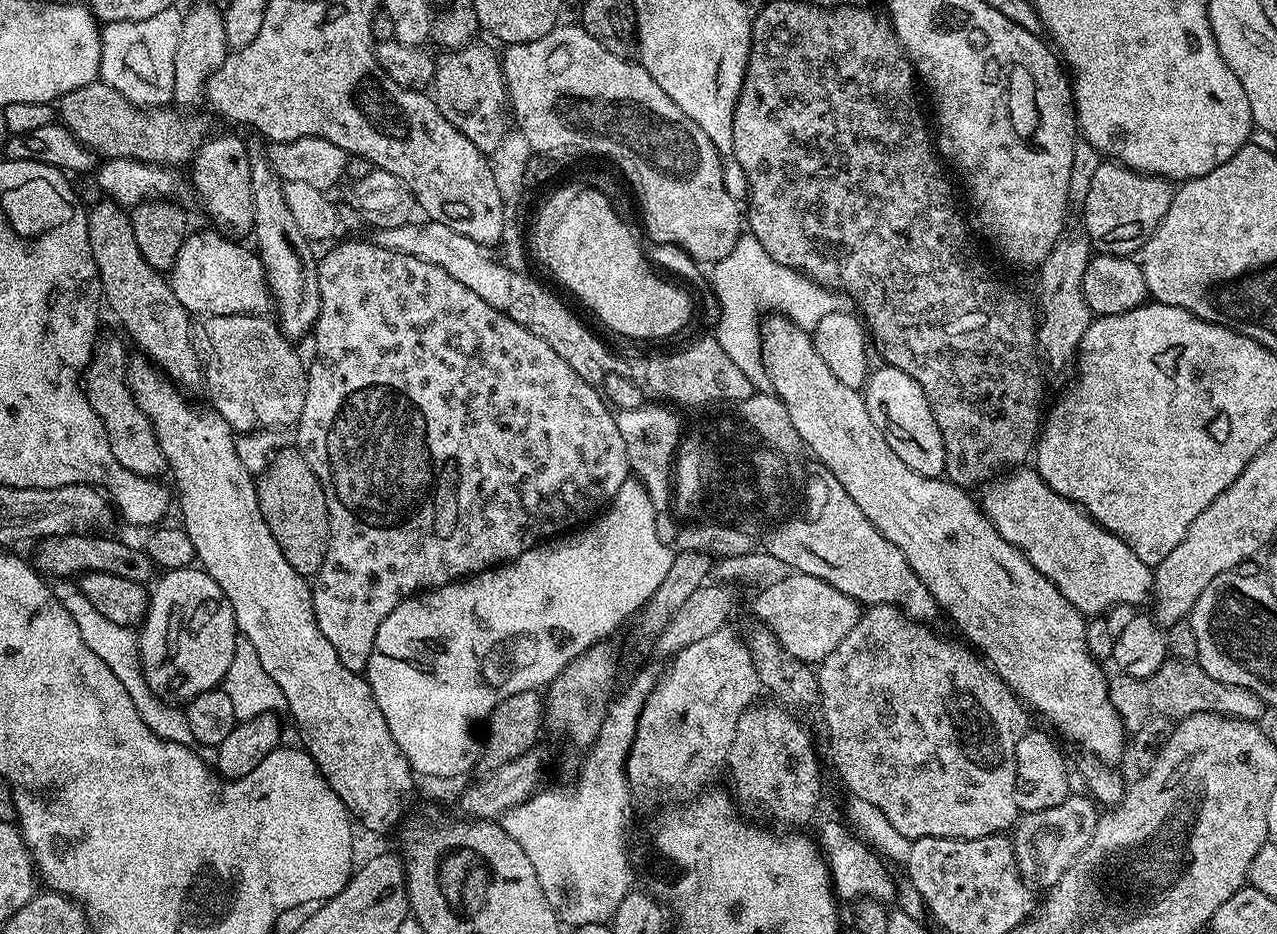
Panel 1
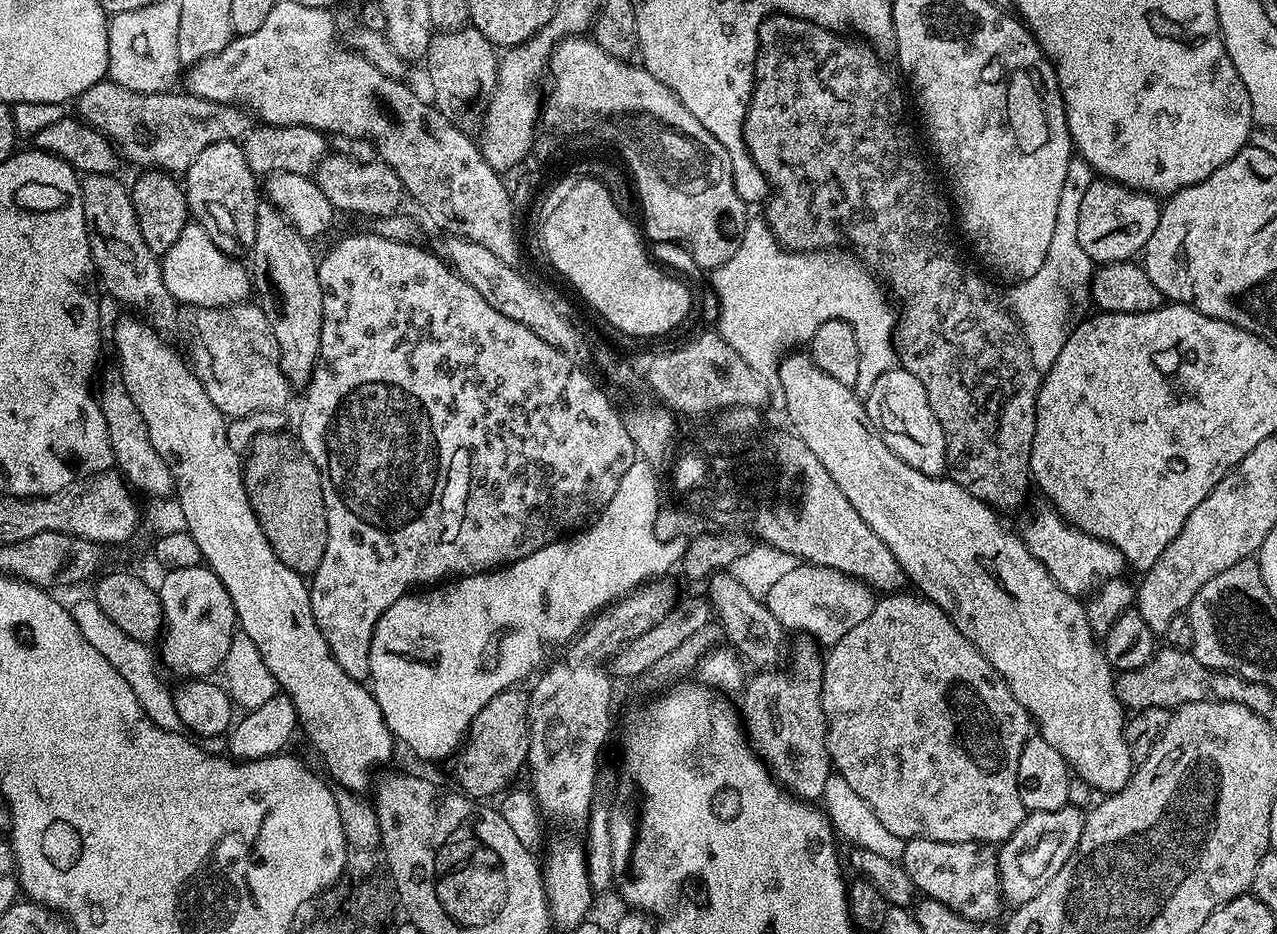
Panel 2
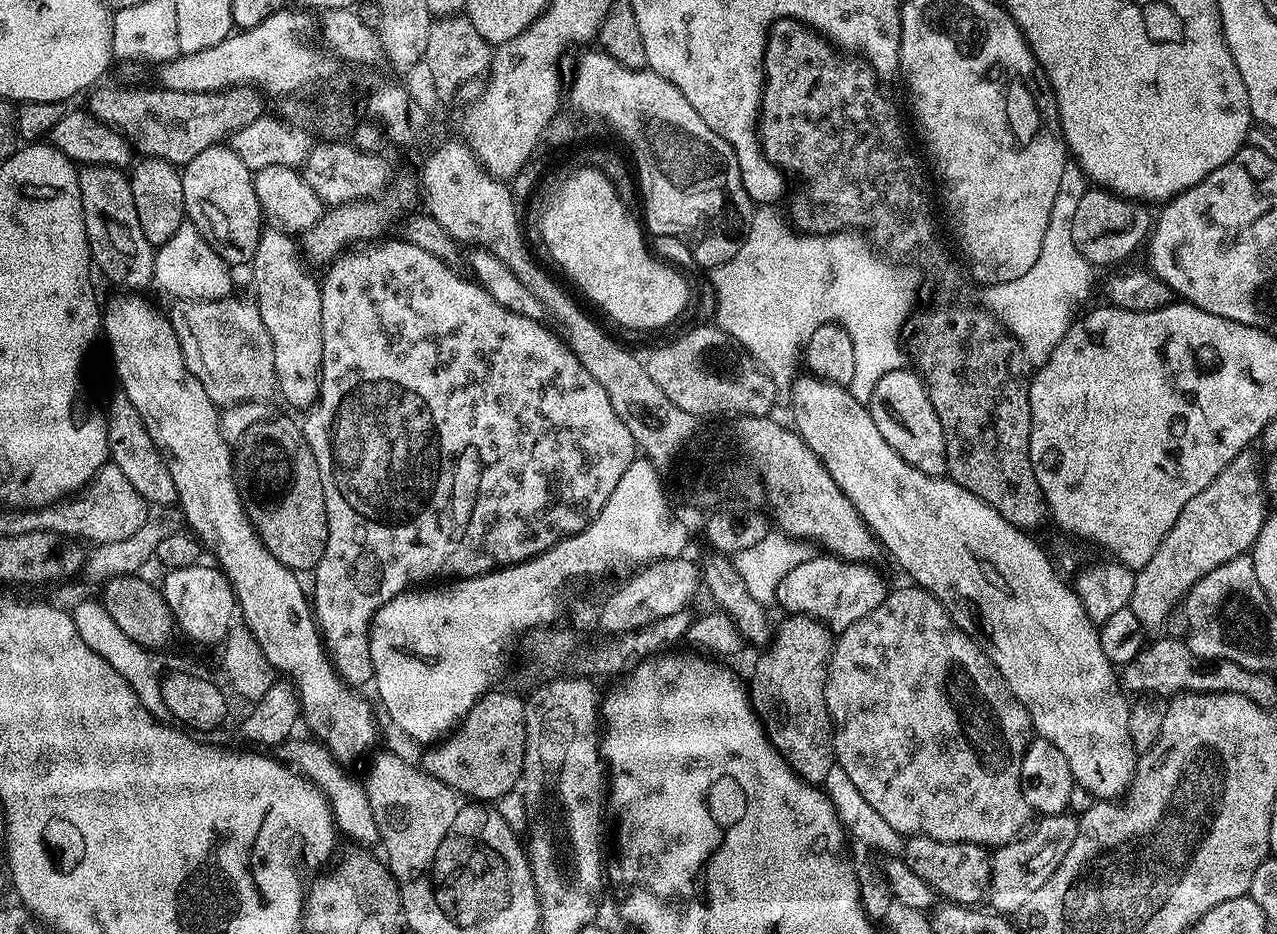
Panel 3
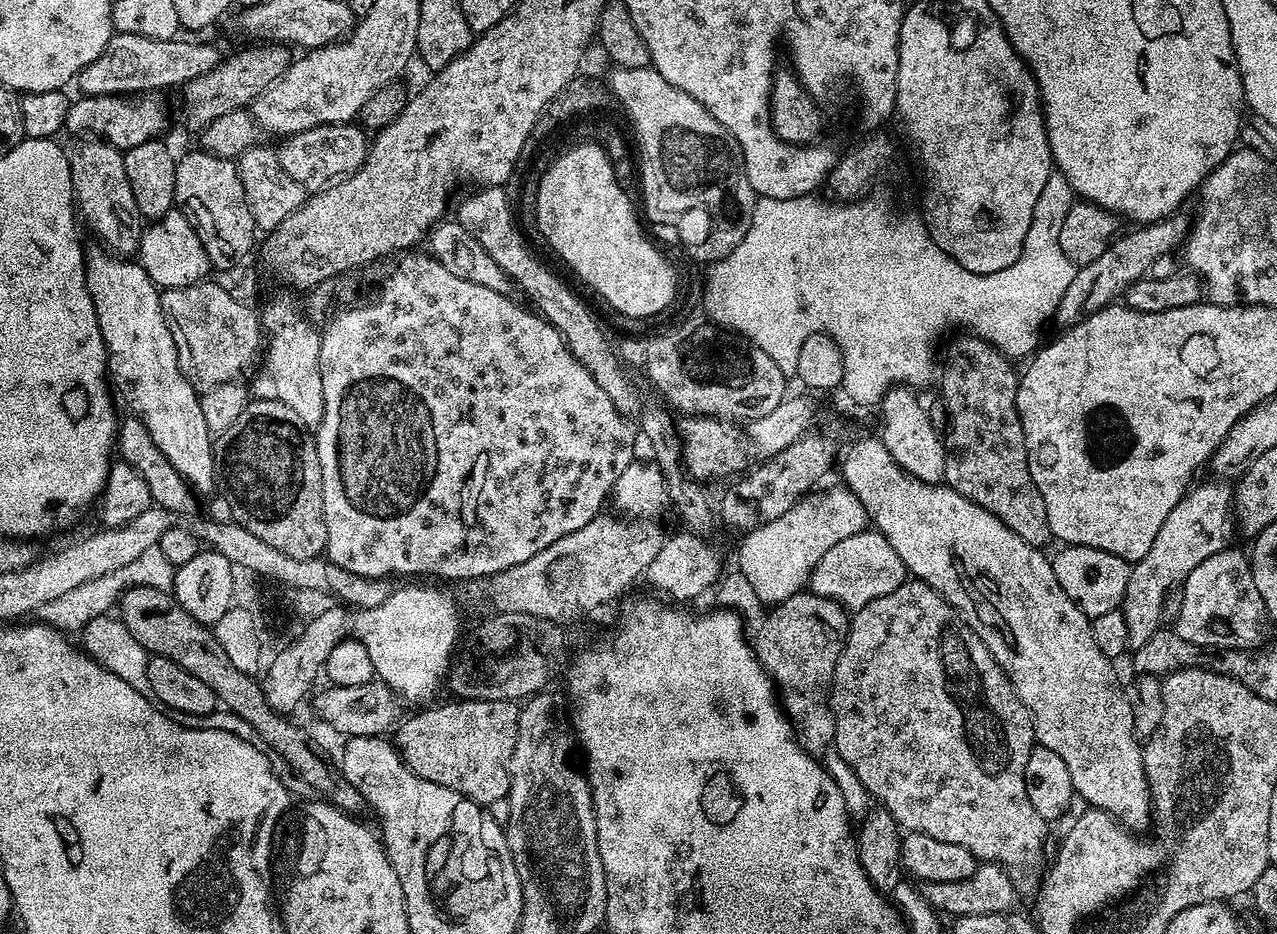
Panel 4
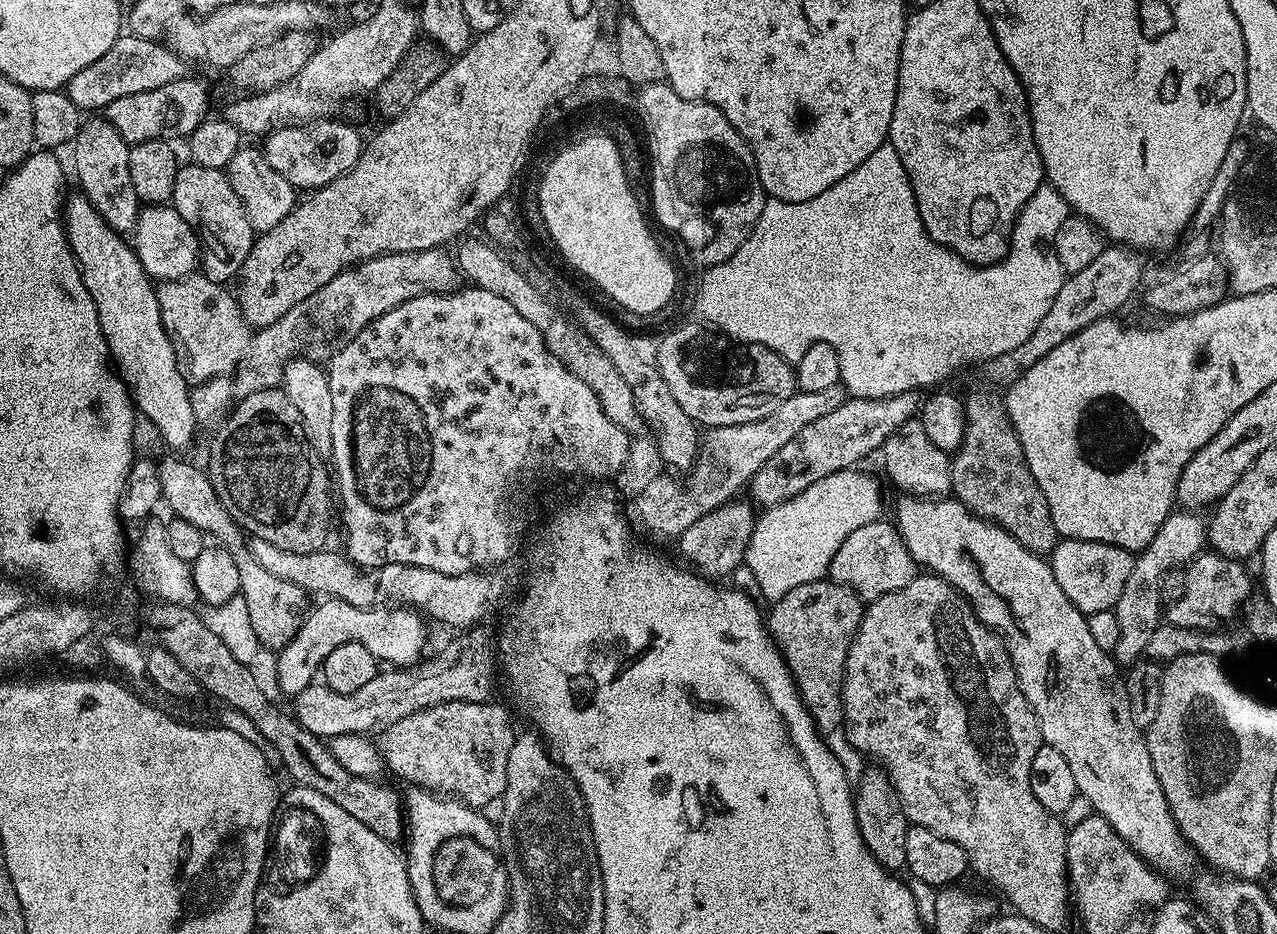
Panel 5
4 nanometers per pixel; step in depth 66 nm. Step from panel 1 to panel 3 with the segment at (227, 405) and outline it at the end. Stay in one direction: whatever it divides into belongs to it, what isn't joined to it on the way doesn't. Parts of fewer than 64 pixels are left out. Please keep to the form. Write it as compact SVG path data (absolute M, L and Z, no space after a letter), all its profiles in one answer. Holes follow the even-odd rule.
M176 300L173 303L170 319L172 329L182 346L184 365L188 367L189 376L198 378L212 403L227 406L247 400L258 400L267 397L276 384L274 370L274 346L270 334L262 322L262 314L255 303L244 300Z

